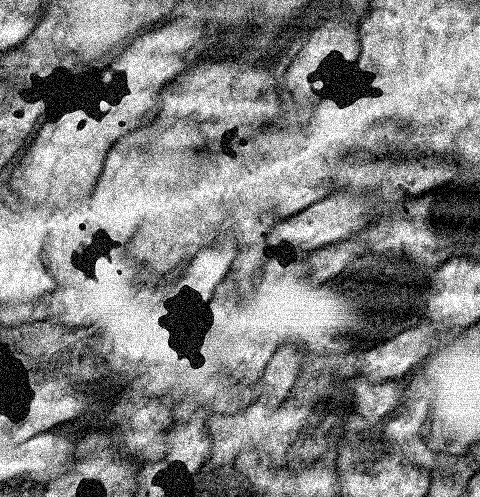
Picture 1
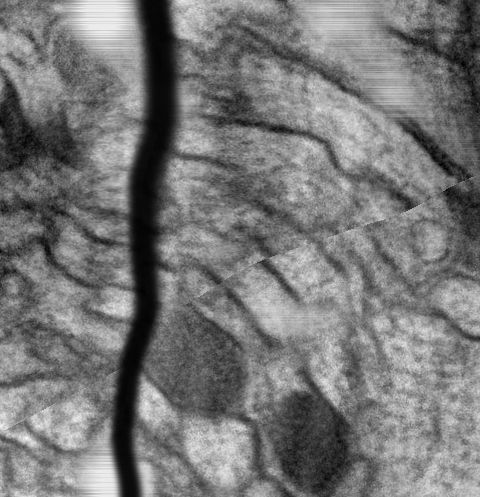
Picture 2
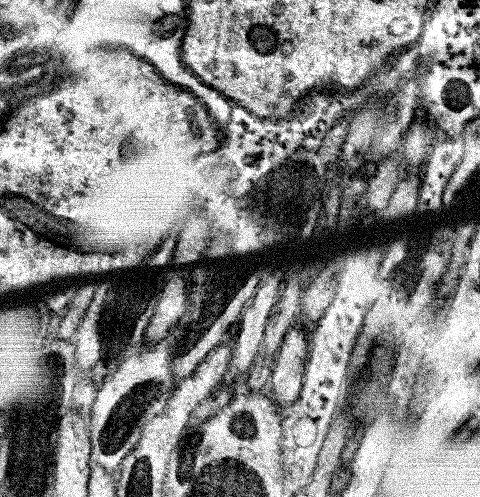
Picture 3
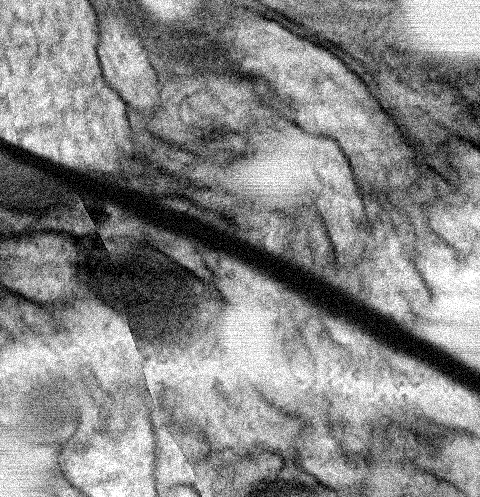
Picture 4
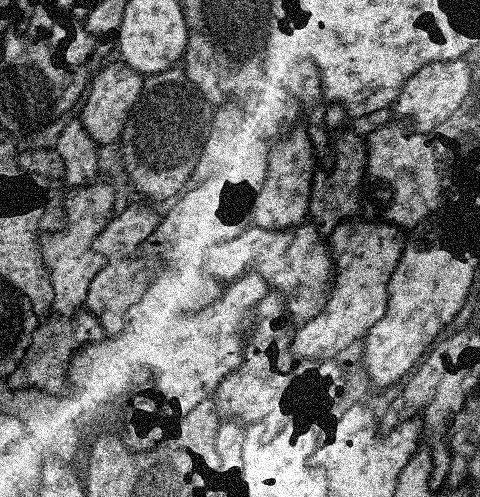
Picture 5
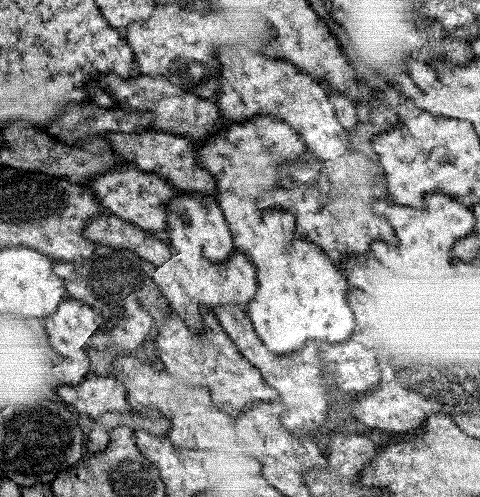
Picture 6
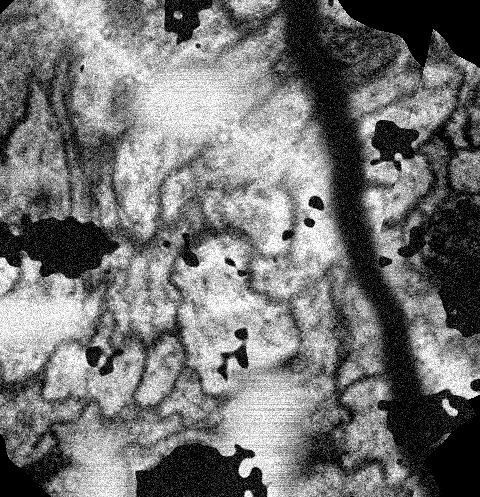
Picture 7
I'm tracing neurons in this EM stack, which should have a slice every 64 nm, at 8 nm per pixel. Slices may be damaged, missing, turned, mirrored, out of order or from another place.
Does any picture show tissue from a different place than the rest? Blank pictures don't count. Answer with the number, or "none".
3

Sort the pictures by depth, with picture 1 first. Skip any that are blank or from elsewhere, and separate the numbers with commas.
1, 2, 4, 5, 6, 7

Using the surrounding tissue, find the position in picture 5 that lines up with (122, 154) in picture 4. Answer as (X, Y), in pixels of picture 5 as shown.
(341, 115)

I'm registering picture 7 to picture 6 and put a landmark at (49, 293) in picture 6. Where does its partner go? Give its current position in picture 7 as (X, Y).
(378, 175)

